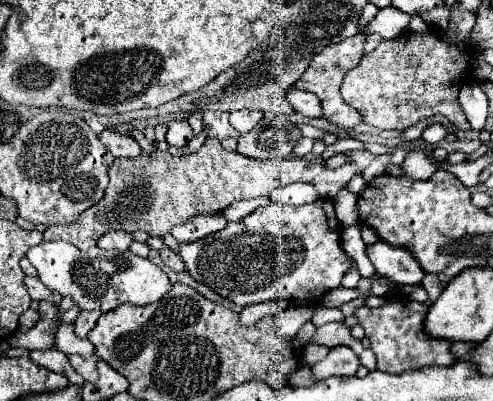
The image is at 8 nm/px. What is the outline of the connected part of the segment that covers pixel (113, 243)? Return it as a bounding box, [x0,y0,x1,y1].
[98,231,134,251]

